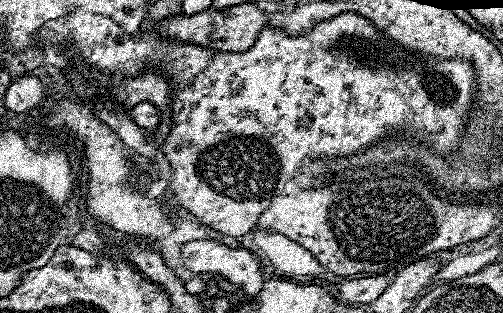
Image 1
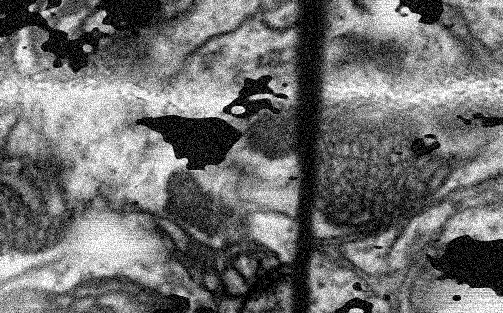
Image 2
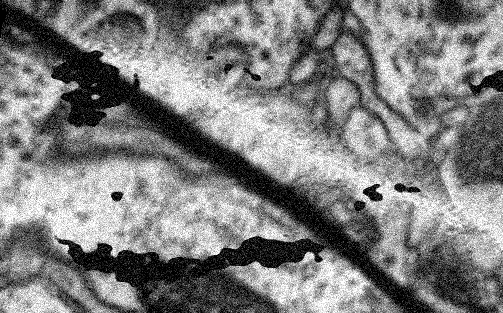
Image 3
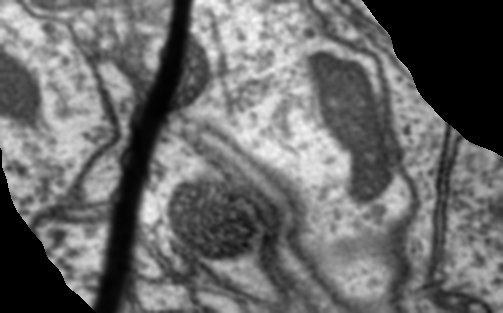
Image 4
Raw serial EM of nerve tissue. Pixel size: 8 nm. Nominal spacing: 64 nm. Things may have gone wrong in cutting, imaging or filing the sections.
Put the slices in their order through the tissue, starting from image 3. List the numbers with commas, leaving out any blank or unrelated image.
3, 4, 1, 2

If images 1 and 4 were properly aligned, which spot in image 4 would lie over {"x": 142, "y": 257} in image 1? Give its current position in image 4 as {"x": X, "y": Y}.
{"x": 115, "y": 96}

